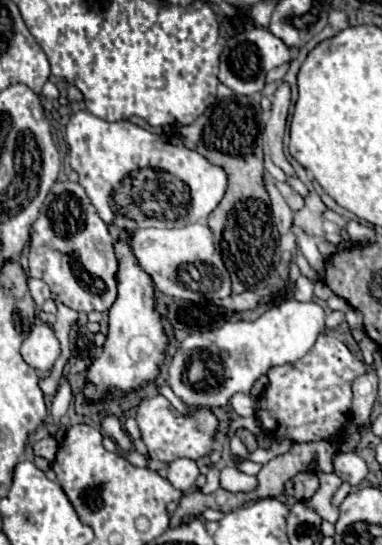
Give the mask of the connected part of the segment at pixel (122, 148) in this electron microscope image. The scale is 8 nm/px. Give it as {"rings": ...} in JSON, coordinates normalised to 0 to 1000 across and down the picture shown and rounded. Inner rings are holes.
{"rings":[[[230,202],[194,206],[173,231],[173,261],[183,268],[183,305],[204,316],[204,334],[230,352],[241,374],[257,385],[257,396],[277,411],[298,407],[309,418],[450,418],[534,407],[592,352],[597,327],[576,305],[550,301],[529,283],[487,272],[476,261],[450,261],[429,250],[398,246],[346,228],[340,220],[277,224]]]}

